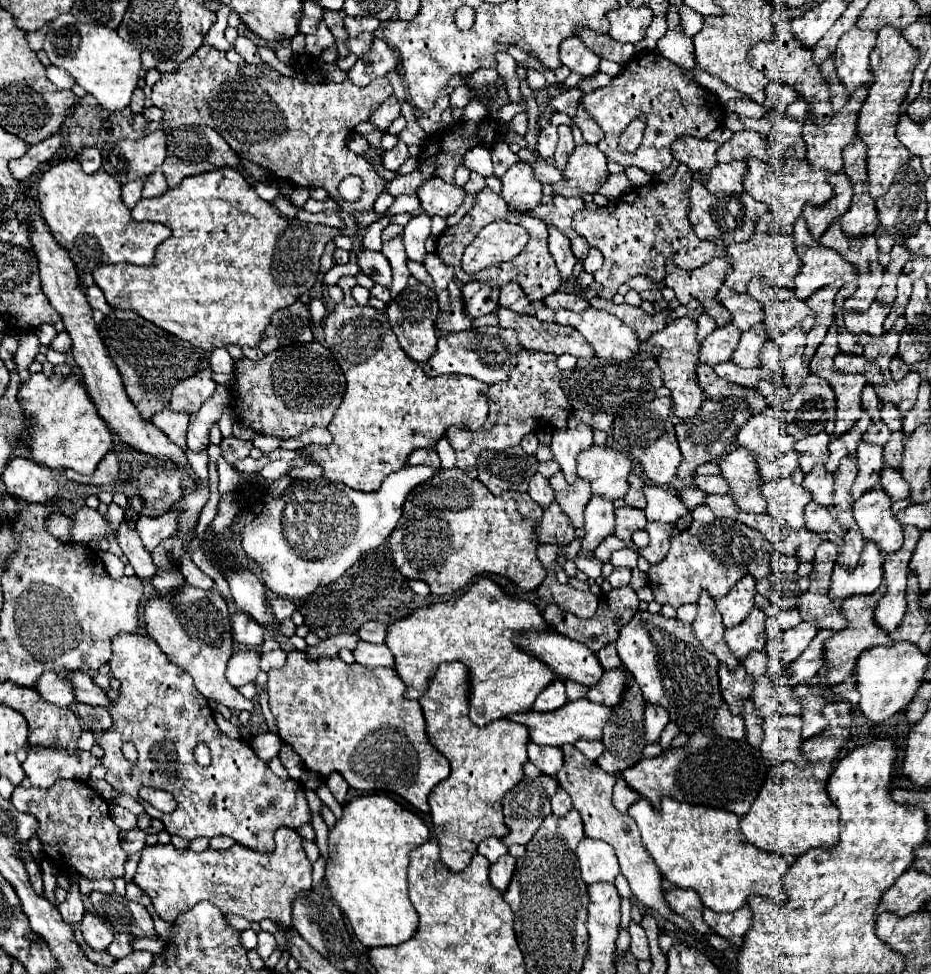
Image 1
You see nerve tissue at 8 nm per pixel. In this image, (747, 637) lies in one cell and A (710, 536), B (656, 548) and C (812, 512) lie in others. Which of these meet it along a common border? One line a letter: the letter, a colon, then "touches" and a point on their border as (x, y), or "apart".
A: apart
B: apart
C: apart

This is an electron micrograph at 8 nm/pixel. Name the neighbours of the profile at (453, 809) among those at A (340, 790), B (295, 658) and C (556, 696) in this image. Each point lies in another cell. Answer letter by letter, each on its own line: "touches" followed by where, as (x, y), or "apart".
A: apart
B: touches (436, 750)
C: apart

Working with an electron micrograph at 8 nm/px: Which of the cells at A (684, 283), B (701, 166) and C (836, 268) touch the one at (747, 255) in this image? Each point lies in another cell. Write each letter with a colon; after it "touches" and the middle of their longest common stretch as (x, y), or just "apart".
A: touches (726, 271)
B: apart
C: touches (796, 254)

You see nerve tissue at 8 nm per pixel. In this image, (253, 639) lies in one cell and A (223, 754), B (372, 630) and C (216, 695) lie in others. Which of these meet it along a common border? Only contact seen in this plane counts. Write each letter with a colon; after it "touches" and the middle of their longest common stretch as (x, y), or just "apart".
A: apart
B: apart
C: touches (231, 631)

